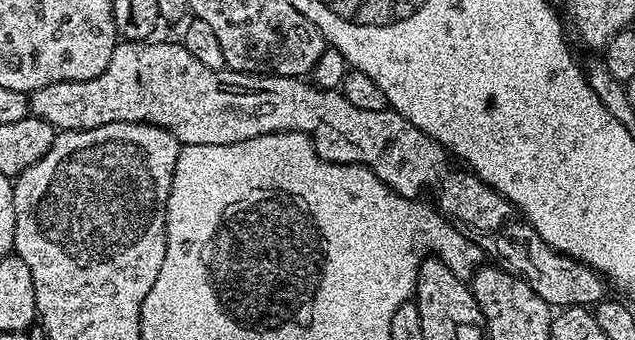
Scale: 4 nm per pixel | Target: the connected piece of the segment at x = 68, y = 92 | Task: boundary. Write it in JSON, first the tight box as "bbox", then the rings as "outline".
{"bbox":[29,38,608,310],"outline":[[[159,38],[151,39],[149,42],[120,42],[112,50],[112,62],[108,62],[108,66],[104,66],[104,70],[96,78],[91,80],[73,80],[72,82],[52,82],[52,86],[40,86],[40,90],[29,93],[29,115],[40,118],[44,122],[48,122],[55,130],[63,132],[83,132],[84,130],[92,130],[100,126],[108,126],[116,122],[128,122],[129,124],[155,124],[158,128],[163,128],[172,133],[178,139],[179,145],[195,144],[196,146],[228,146],[236,142],[244,142],[248,138],[258,138],[264,134],[272,134],[273,132],[302,132],[309,136],[314,144],[316,154],[321,160],[327,160],[333,164],[363,164],[364,167],[370,168],[372,174],[376,174],[376,178],[380,182],[387,184],[390,189],[396,194],[400,194],[404,198],[413,200],[423,195],[422,191],[425,188],[430,188],[437,182],[438,176],[442,176],[442,185],[438,188],[438,200],[436,199],[437,211],[441,213],[443,219],[450,223],[452,227],[464,234],[464,238],[468,238],[472,242],[476,242],[476,246],[480,246],[480,250],[490,259],[496,262],[497,267],[503,268],[505,272],[510,272],[513,276],[520,276],[526,283],[532,286],[532,290],[536,290],[536,294],[540,294],[540,298],[544,298],[544,302],[553,306],[555,309],[561,310],[564,308],[572,308],[575,306],[593,306],[607,295],[606,288],[608,284],[603,277],[599,276],[594,269],[588,267],[587,264],[581,264],[579,260],[574,260],[570,256],[564,255],[562,252],[557,252],[552,246],[548,246],[548,242],[544,242],[544,238],[540,238],[540,234],[536,234],[536,230],[527,220],[520,218],[520,213],[513,204],[504,199],[494,188],[489,188],[487,184],[483,184],[479,176],[471,174],[469,171],[461,170],[462,172],[446,172],[445,164],[448,161],[448,153],[446,149],[441,148],[432,138],[428,138],[428,134],[424,134],[424,130],[416,130],[416,126],[412,126],[412,122],[408,122],[408,118],[404,118],[400,113],[393,110],[381,112],[380,110],[360,110],[356,106],[352,106],[352,102],[348,102],[348,98],[342,96],[341,91],[331,90],[329,88],[320,88],[311,86],[305,79],[297,76],[263,76],[252,72],[232,72],[223,70],[217,72],[208,66],[204,66],[204,62],[199,62],[197,58],[192,58],[192,54],[188,54],[188,50],[181,42],[174,42],[169,44],[166,40],[158,40]]]}

